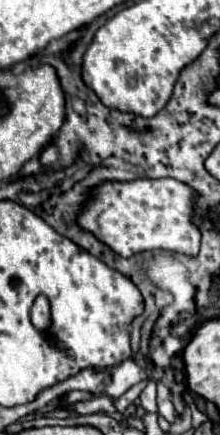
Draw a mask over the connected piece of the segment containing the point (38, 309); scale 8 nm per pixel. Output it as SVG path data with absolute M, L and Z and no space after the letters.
M41 294L35 298L35 304L31 308L31 322L39 330L49 328L49 300L47 300L47 296Z

